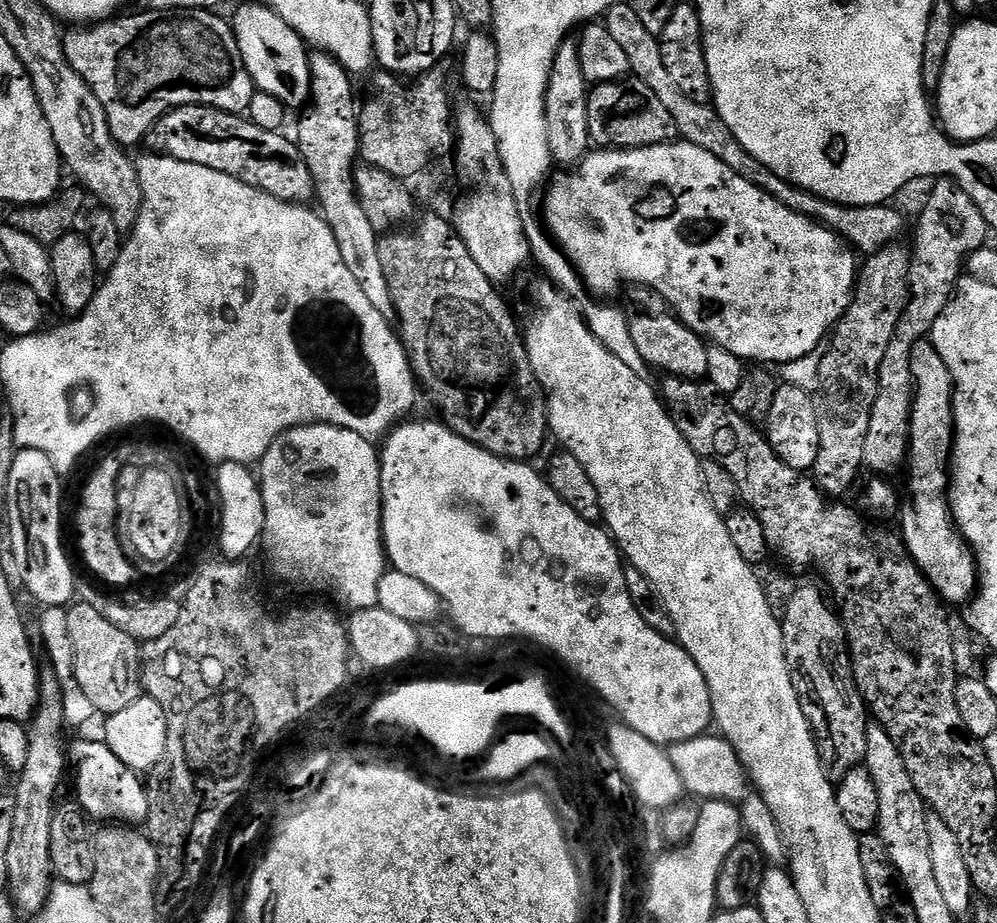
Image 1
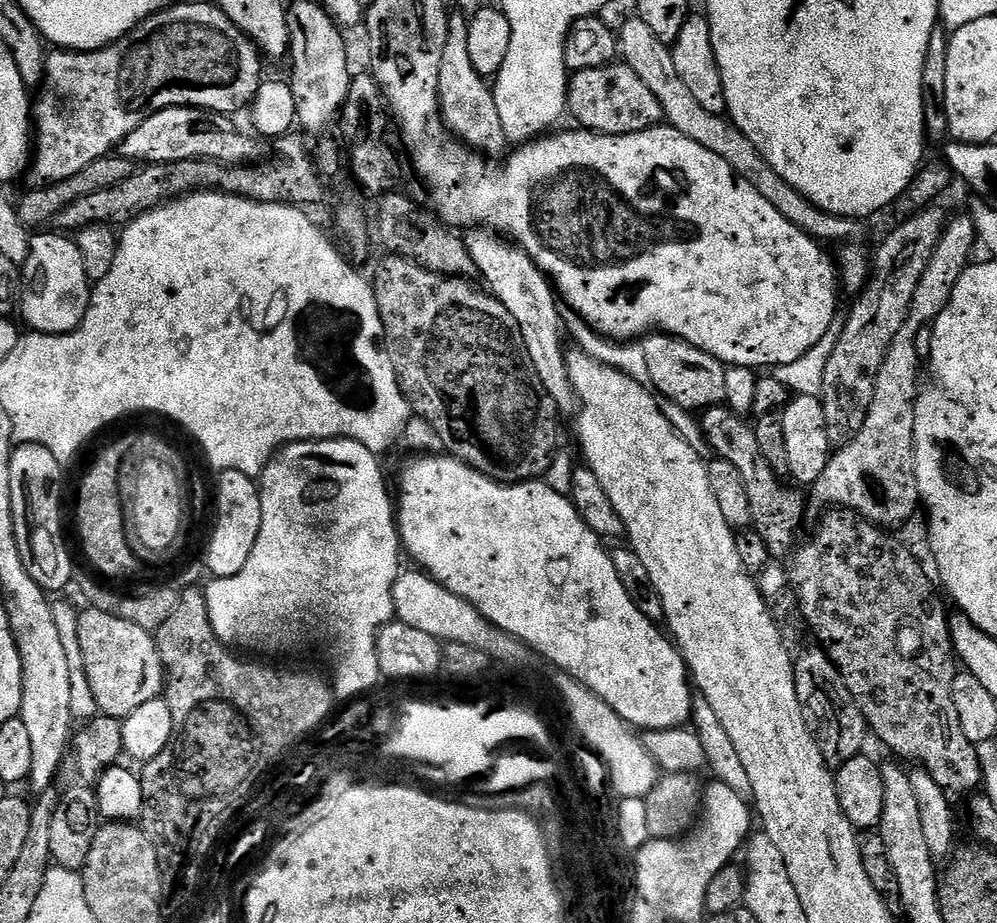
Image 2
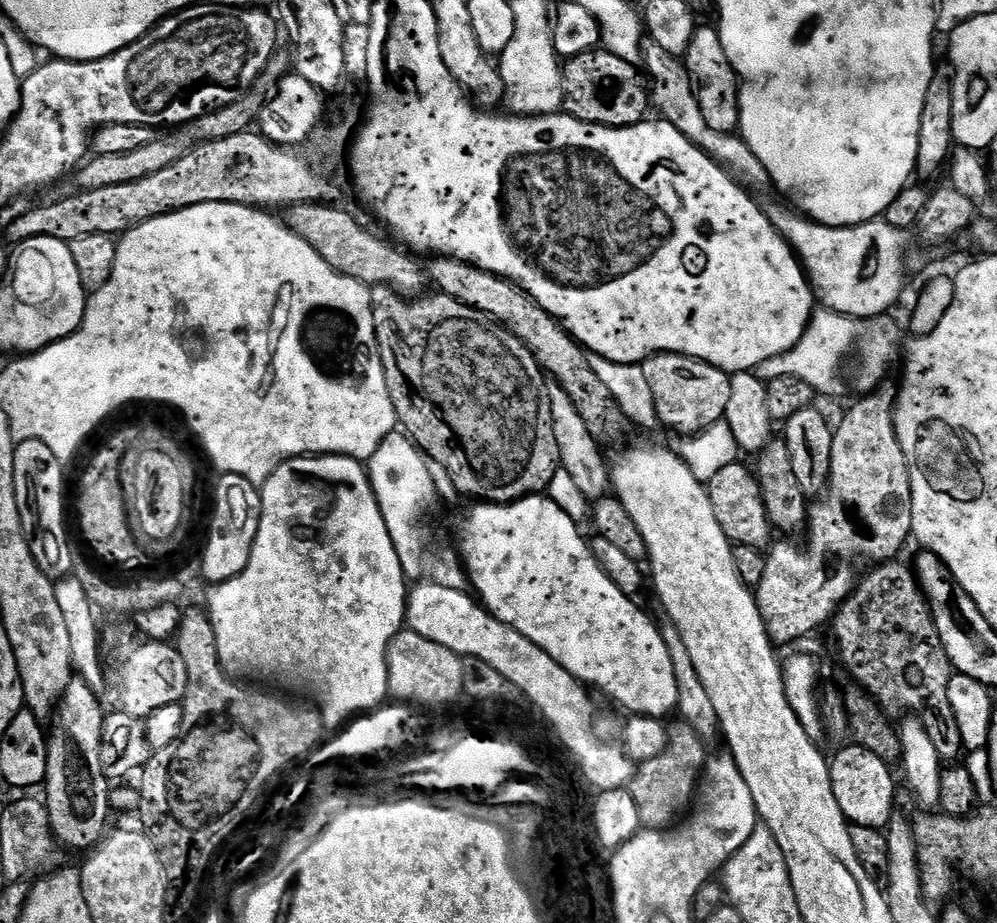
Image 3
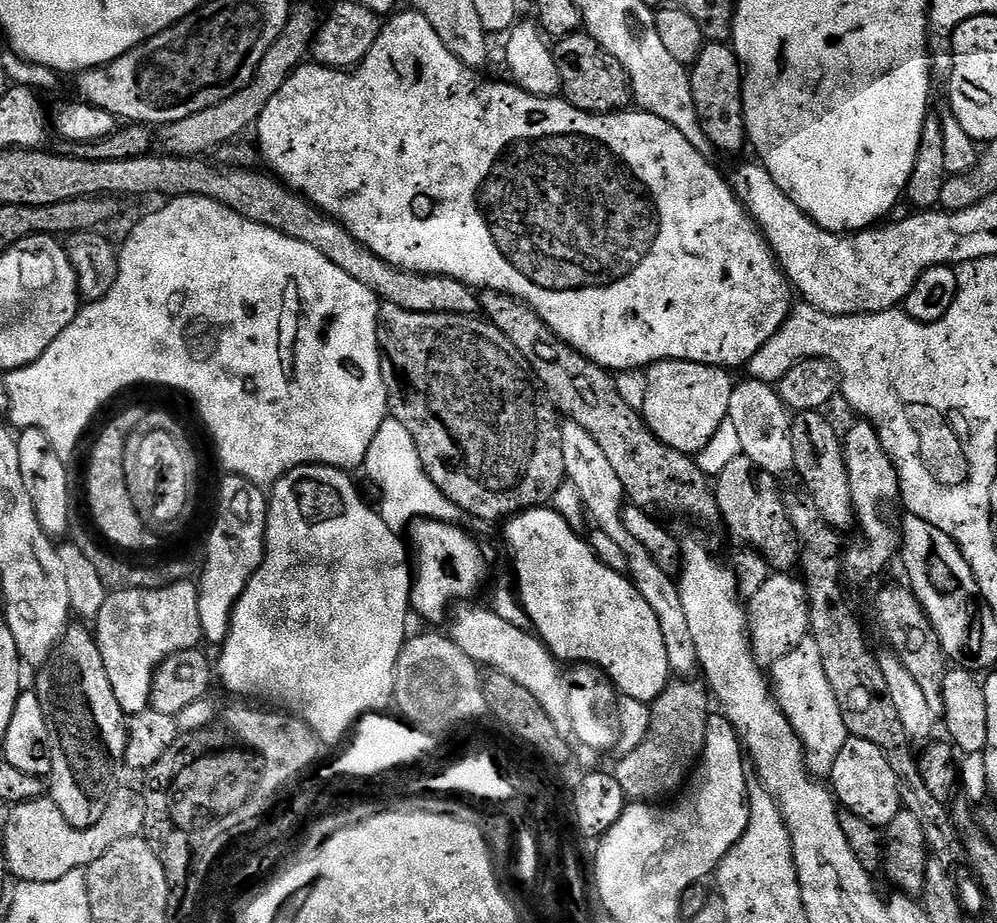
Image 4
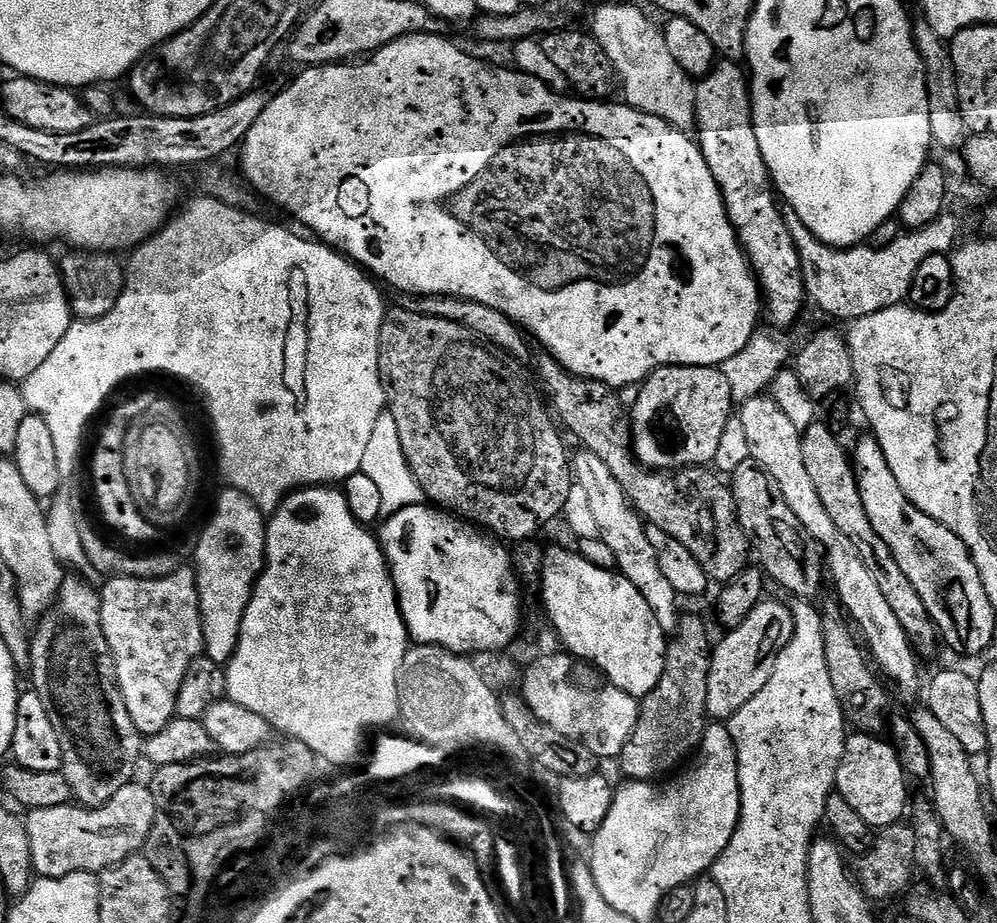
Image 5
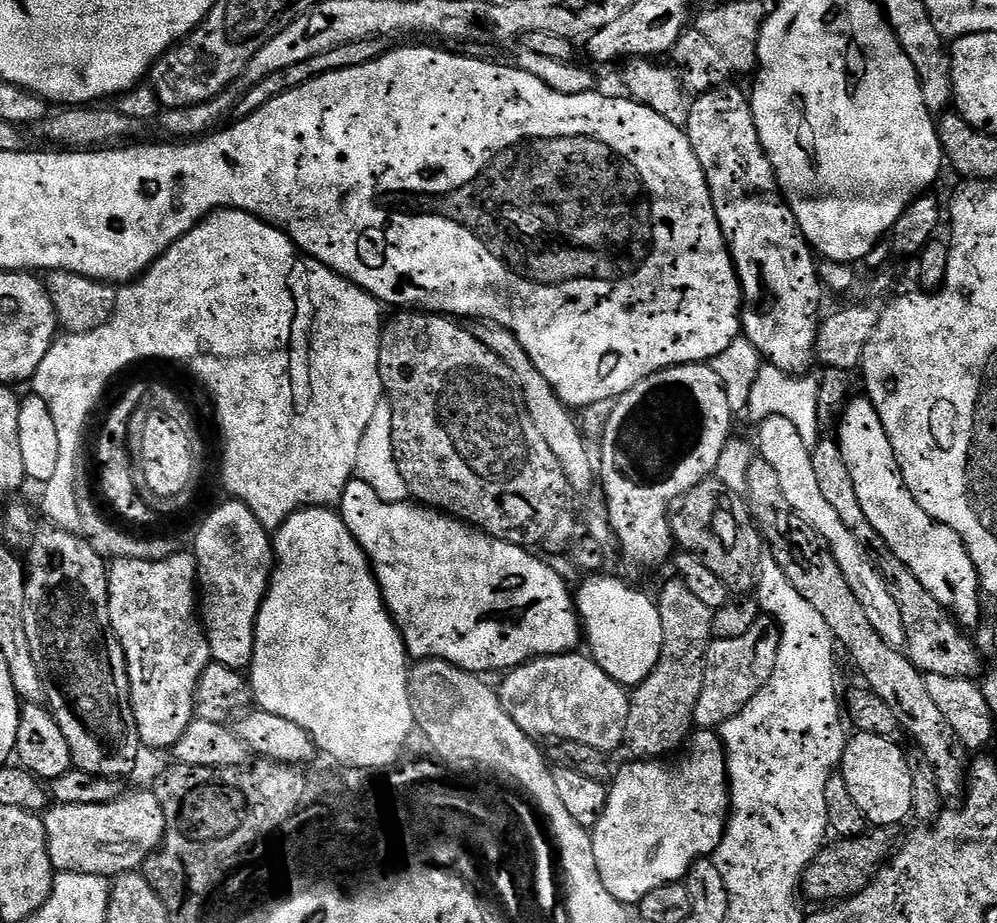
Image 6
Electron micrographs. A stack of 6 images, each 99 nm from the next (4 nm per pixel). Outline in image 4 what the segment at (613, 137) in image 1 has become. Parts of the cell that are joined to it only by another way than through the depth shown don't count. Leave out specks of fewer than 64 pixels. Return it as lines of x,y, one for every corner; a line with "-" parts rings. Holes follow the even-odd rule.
579,32
567,36
557,41
552,49
559,70
561,95
576,109
594,115
611,115
629,105
631,84
625,68
612,54
602,50
591,35

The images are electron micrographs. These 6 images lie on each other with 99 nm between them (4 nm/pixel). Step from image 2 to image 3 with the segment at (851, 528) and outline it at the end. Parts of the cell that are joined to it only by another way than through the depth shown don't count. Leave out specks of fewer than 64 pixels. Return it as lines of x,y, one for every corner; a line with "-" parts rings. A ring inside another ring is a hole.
877,563
870,567
872,569
865,576
863,573
859,577
852,595
837,608
830,621
832,636
836,639
836,652
845,670
853,676
851,679
876,700
885,713
904,712
900,714
911,714
921,720
941,761
952,762
959,752
965,751
962,734
958,734
958,722
954,722
954,710
950,710
950,678
954,669
942,646
938,626
932,617
932,607
924,597
915,571
909,565
907,568
898,563

